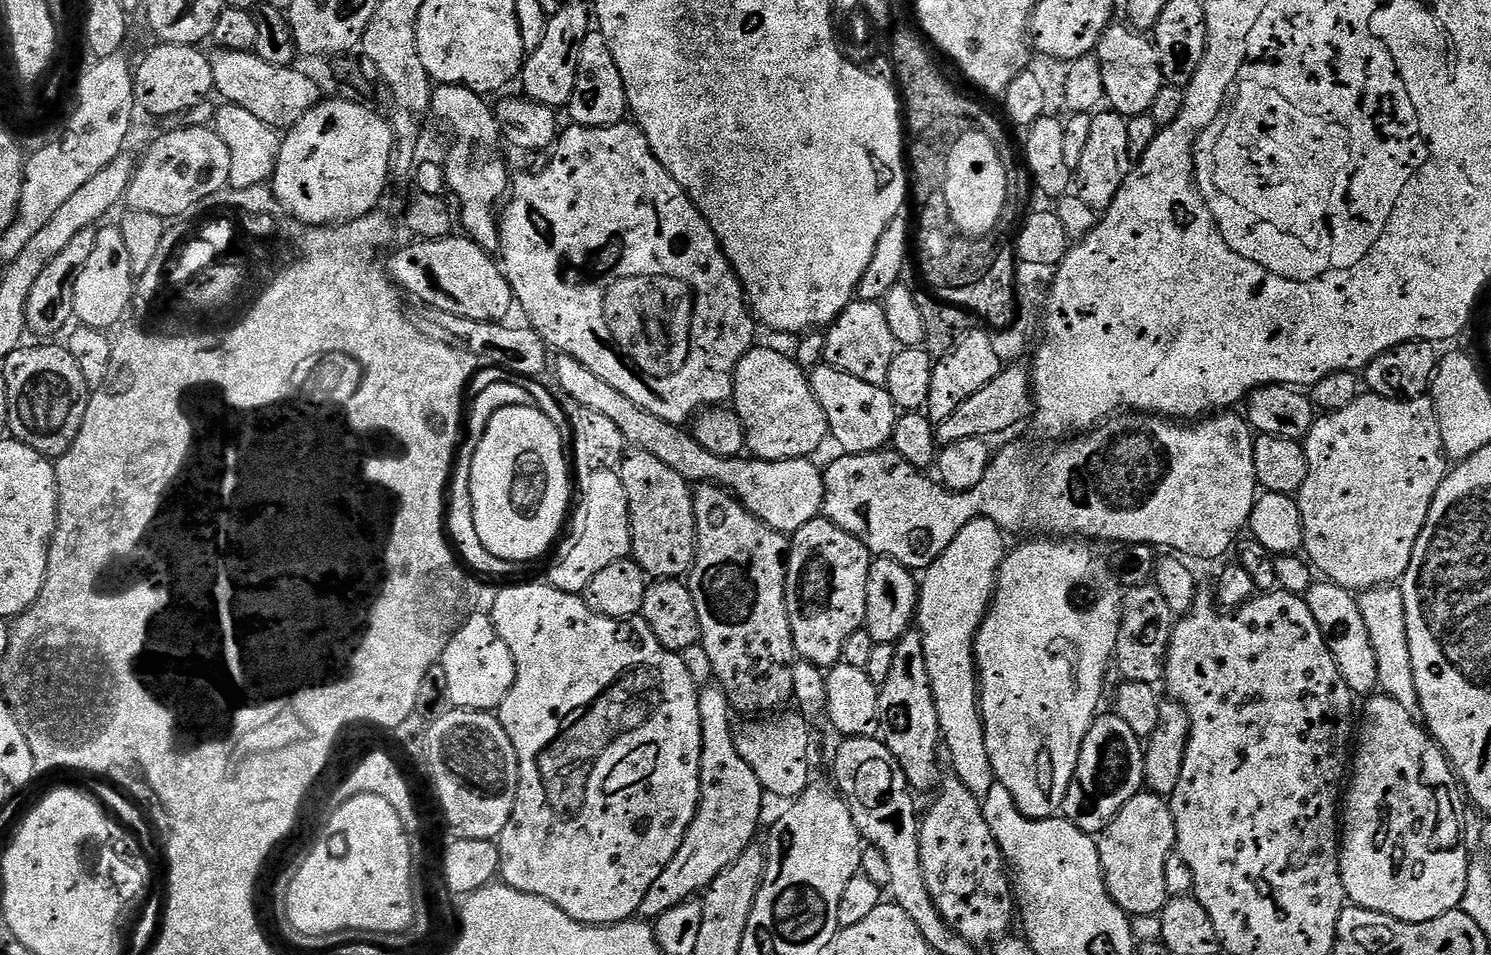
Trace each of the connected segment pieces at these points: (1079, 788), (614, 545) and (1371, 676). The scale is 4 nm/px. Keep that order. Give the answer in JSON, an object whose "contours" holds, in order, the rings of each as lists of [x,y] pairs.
{"contours":[[[[1115,714],[1097,715],[1082,742],[1078,766],[1068,787],[1062,809],[1063,819],[1069,820],[1087,836],[1099,837],[1110,822],[1144,788],[1144,744],[1127,722]]],[[[594,468],[587,473],[584,485],[578,488],[578,504],[580,500],[580,529],[572,540],[572,545],[548,568],[547,583],[553,584],[563,592],[583,594],[586,586],[599,574],[605,566],[613,562],[627,560],[632,555],[632,539],[630,538],[630,501],[626,498],[626,486],[622,486],[619,471],[610,468]]],[[[1327,578],[1313,582],[1310,590],[1304,593],[1303,597],[1310,606],[1310,614],[1314,614],[1314,622],[1318,622],[1330,646],[1330,654],[1334,654],[1338,662],[1338,670],[1342,678],[1346,678],[1353,693],[1375,693],[1380,683],[1378,658],[1374,654],[1374,646],[1370,644],[1370,630],[1366,628],[1366,618],[1362,616],[1359,599],[1347,588],[1338,586]]]]}

